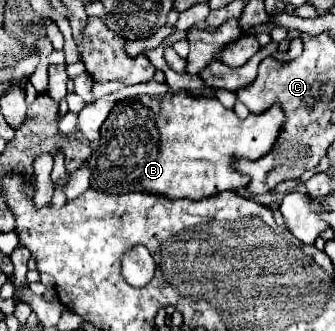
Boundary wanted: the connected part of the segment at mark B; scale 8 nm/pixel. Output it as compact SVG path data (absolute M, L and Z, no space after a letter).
M175 92L175 94L165 94L163 98L157 98L157 96L141 96L141 100L137 102L131 102L127 104L127 98L125 100L119 100L115 104L115 108L111 110L111 114L107 116L107 122L103 122L103 130L101 130L101 138L99 138L99 146L93 150L91 158L87 160L87 166L91 170L91 188L99 190L99 192L105 192L105 194L127 194L127 192L149 192L149 194L157 194L157 196L163 196L163 198L187 198L187 200L203 200L203 198L211 198L211 196L217 196L219 192L225 192L225 190L237 190L237 188L245 188L247 186L247 178L245 174L239 174L235 168L233 168L233 162L237 158L249 158L249 160L255 160L263 154L267 154L267 150L273 146L281 126L285 122L285 116L283 116L283 110L279 110L279 106L273 106L271 110L263 112L263 114L249 114L245 120L239 120L237 114L233 110L227 110L219 100L213 100L213 98L191 98L187 96L185 92Z

